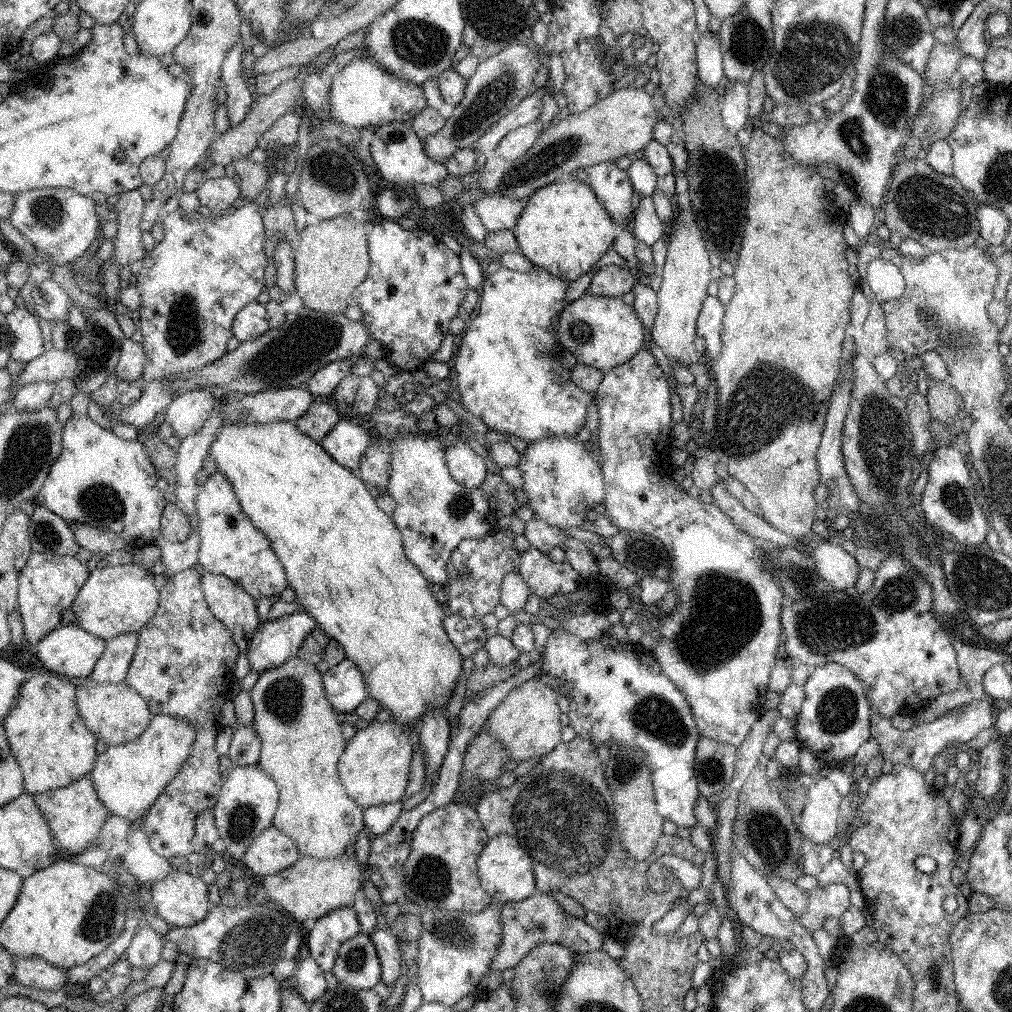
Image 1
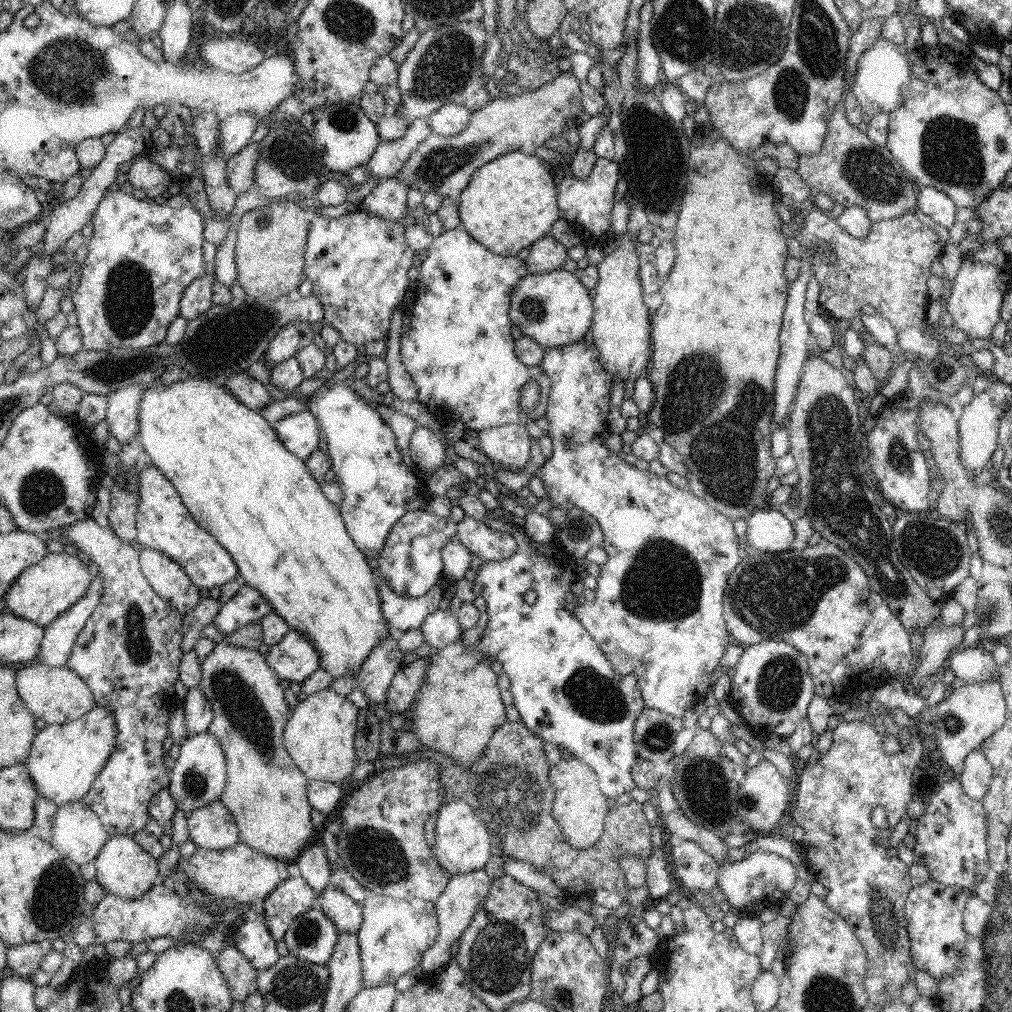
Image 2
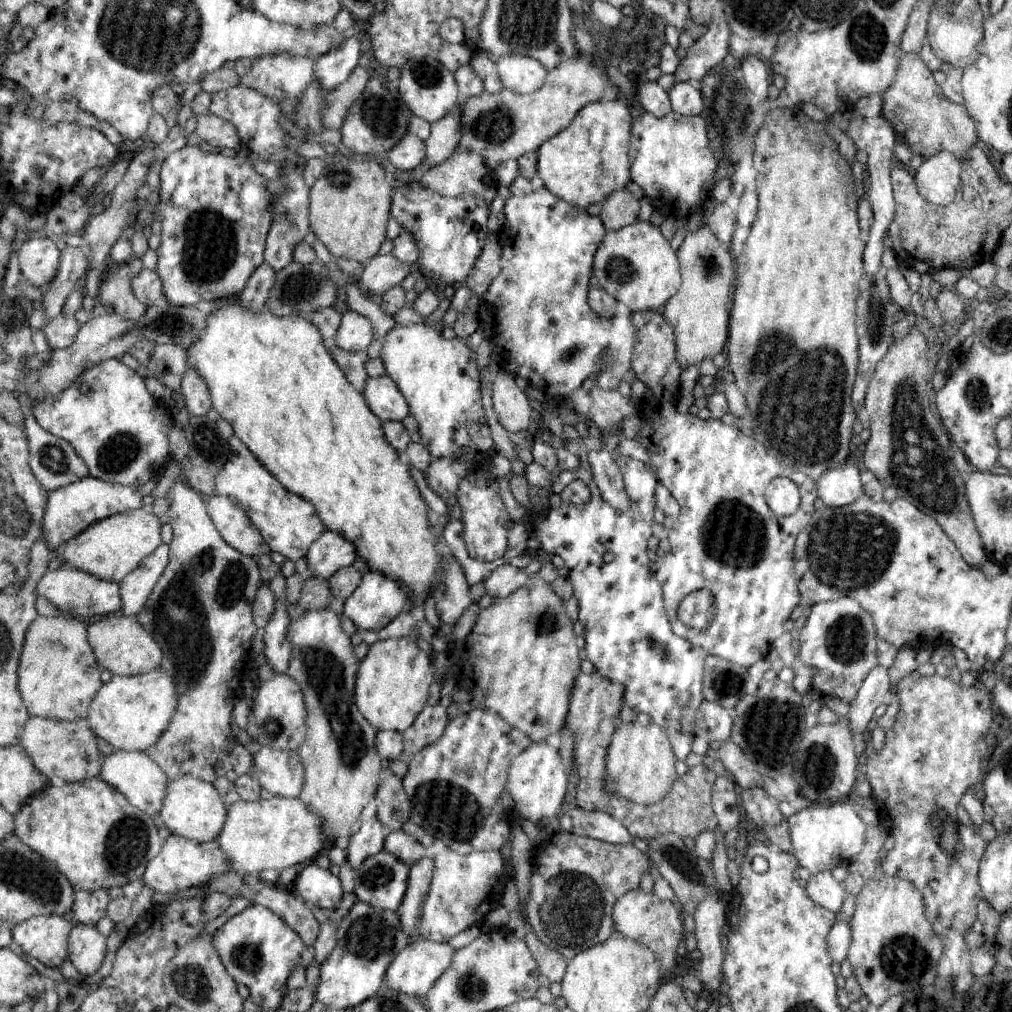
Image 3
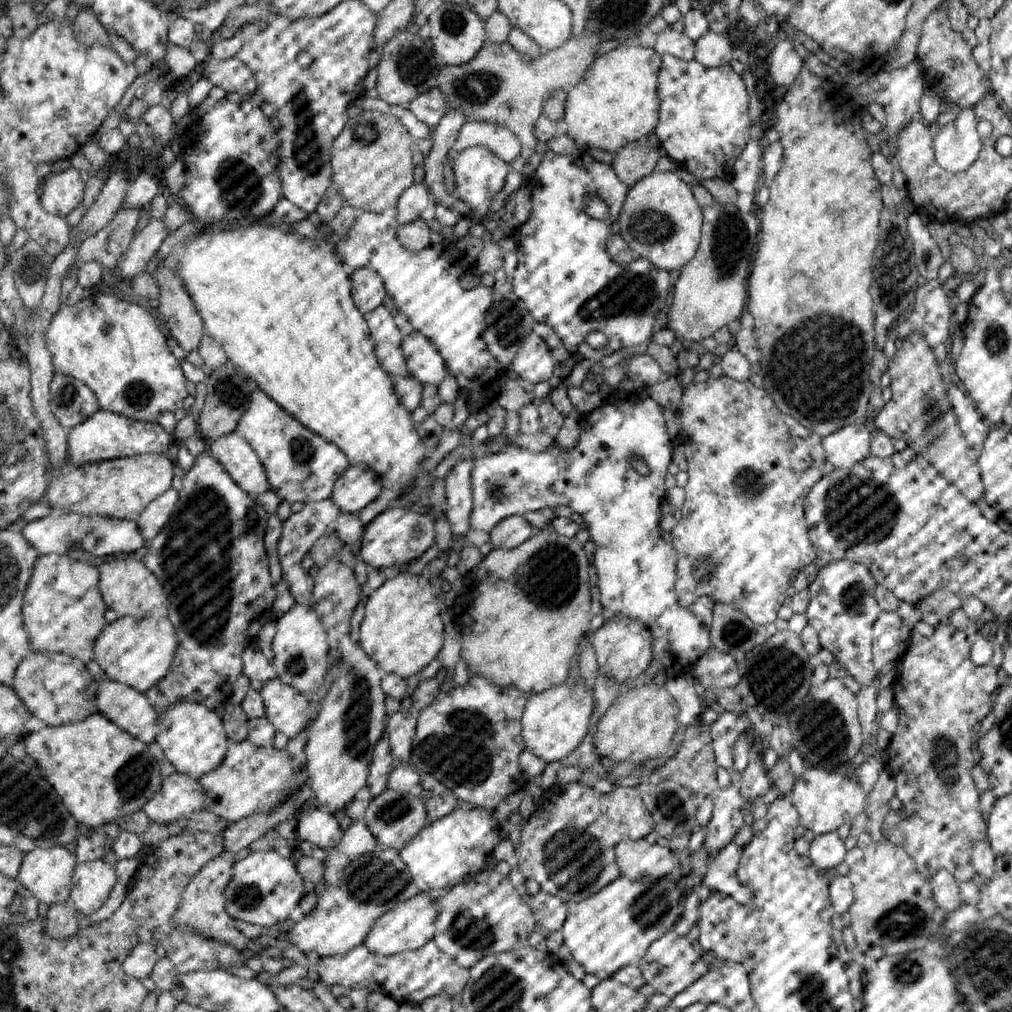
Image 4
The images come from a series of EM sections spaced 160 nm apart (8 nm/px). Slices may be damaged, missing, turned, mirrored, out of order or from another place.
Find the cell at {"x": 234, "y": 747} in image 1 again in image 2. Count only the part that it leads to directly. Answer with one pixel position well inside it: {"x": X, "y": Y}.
{"x": 199, "y": 713}

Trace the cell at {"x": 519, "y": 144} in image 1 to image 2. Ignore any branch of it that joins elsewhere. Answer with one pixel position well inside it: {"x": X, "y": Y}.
{"x": 451, "y": 119}

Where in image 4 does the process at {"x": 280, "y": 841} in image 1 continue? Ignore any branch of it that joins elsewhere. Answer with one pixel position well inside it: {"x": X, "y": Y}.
{"x": 288, "y": 710}

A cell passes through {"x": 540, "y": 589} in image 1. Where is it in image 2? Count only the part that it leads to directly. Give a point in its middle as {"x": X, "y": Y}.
{"x": 476, "y": 534}

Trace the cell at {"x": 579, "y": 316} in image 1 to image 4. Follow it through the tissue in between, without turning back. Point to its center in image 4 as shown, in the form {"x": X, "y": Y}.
{"x": 661, "y": 221}

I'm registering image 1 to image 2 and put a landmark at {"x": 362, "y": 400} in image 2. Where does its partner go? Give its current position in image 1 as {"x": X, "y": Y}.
{"x": 418, "y": 418}

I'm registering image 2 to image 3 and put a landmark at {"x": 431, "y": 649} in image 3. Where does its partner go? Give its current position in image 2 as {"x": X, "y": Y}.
{"x": 354, "y": 693}

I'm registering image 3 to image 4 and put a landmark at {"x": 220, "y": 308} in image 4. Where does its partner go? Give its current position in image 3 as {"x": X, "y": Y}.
{"x": 200, "y": 364}

